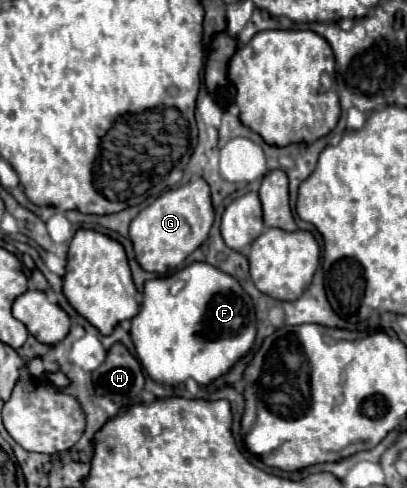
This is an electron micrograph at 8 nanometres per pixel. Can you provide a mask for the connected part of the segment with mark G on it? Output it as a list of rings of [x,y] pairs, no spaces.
[[[194,179],[182,187],[162,193],[152,205],[142,209],[130,223],[130,241],[134,243],[134,255],[144,271],[166,275],[182,265],[182,261],[200,247],[214,223],[214,209],[210,201],[210,189],[204,179]]]

